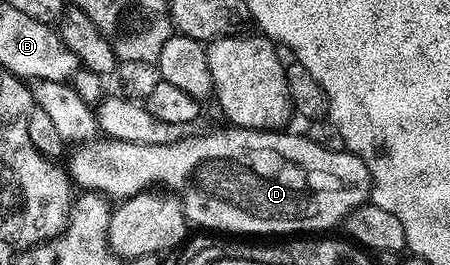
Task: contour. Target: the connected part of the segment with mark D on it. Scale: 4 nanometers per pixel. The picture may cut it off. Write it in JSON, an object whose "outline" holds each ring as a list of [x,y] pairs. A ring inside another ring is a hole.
{"outline":[[[233,125],[227,126],[227,131],[206,131],[203,135],[197,135],[197,133],[191,133],[186,136],[185,139],[179,140],[178,143],[168,143],[168,144],[160,144],[160,145],[136,145],[132,141],[120,141],[119,139],[111,139],[109,137],[93,137],[91,139],[86,140],[85,142],[79,142],[77,146],[73,149],[74,151],[74,159],[78,162],[78,179],[76,175],[76,183],[82,186],[82,189],[85,189],[87,192],[90,193],[97,193],[103,197],[109,197],[111,200],[114,201],[121,201],[124,199],[130,199],[133,195],[141,195],[143,193],[149,192],[151,189],[162,189],[158,187],[167,187],[169,194],[177,198],[178,202],[182,204],[186,218],[189,220],[191,224],[194,223],[198,227],[207,227],[210,231],[235,231],[233,233],[235,236],[238,237],[286,237],[289,231],[298,231],[294,233],[326,233],[329,227],[334,227],[343,222],[346,216],[350,214],[350,212],[354,211],[358,207],[362,206],[363,203],[367,202],[370,197],[370,174],[368,173],[368,169],[364,165],[364,161],[360,161],[360,157],[356,157],[352,154],[351,151],[348,150],[340,150],[340,151],[330,151],[327,147],[321,147],[319,143],[315,143],[313,139],[307,137],[305,134],[302,135],[286,135],[287,133],[283,133],[282,131],[253,131],[252,129],[248,129],[247,127],[235,127]]]}

